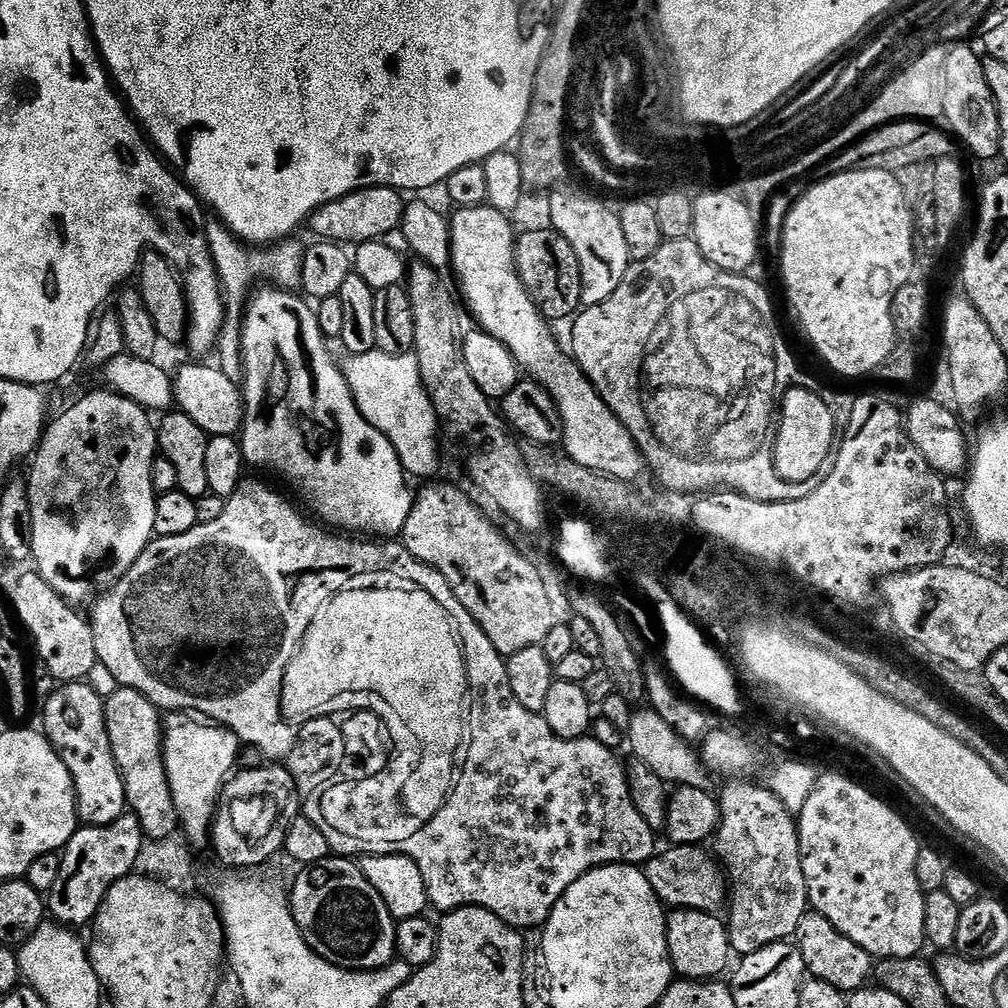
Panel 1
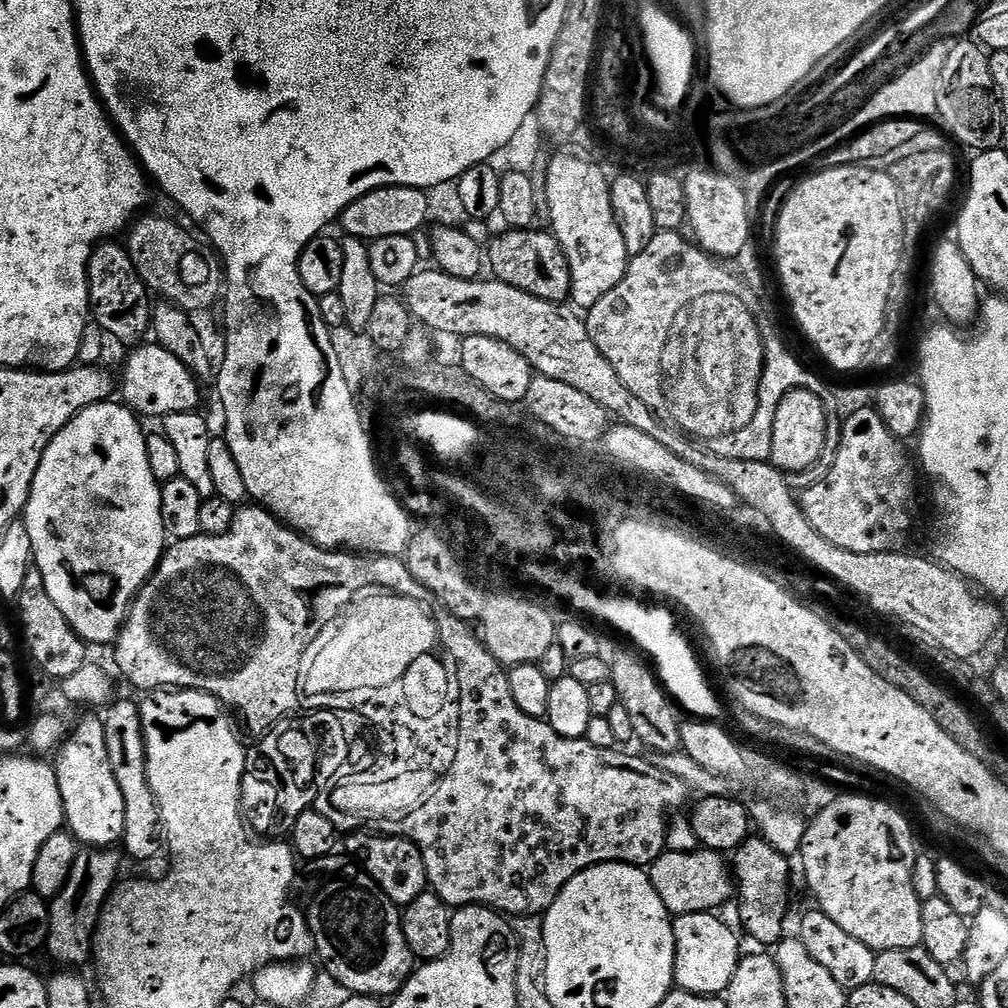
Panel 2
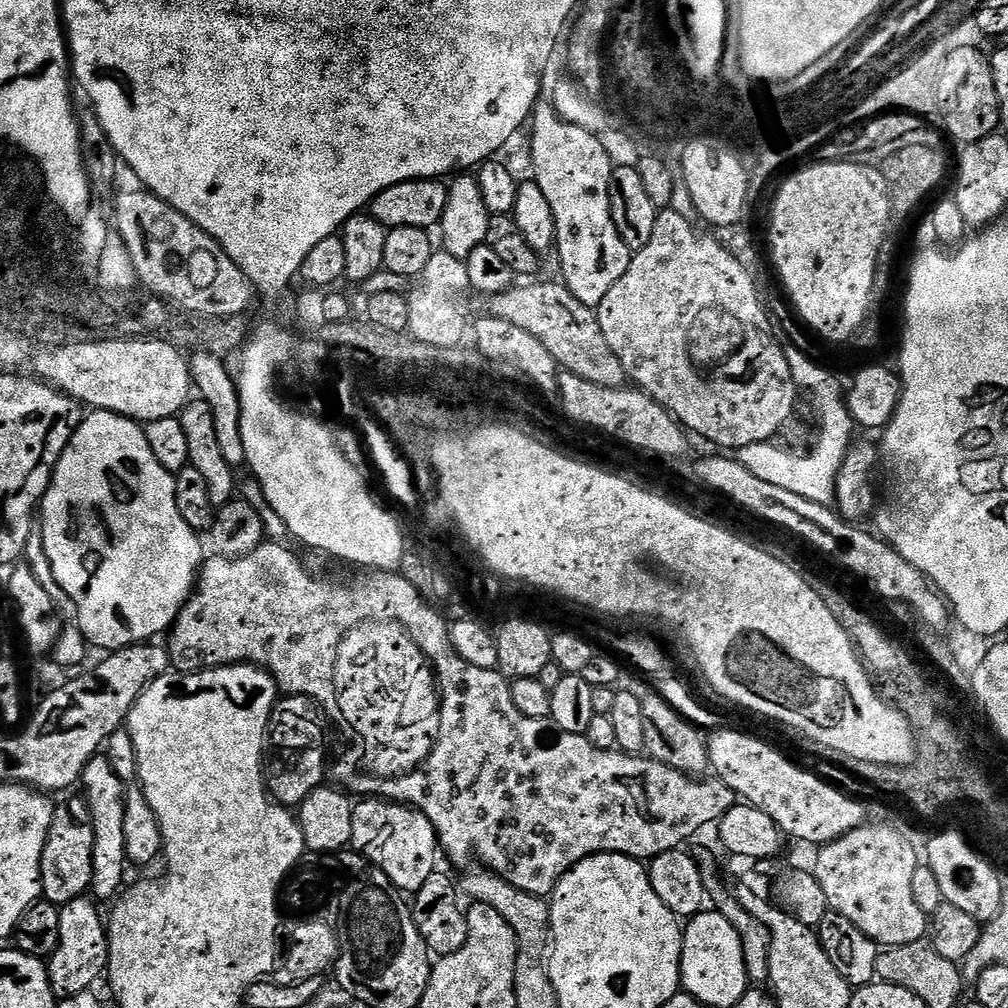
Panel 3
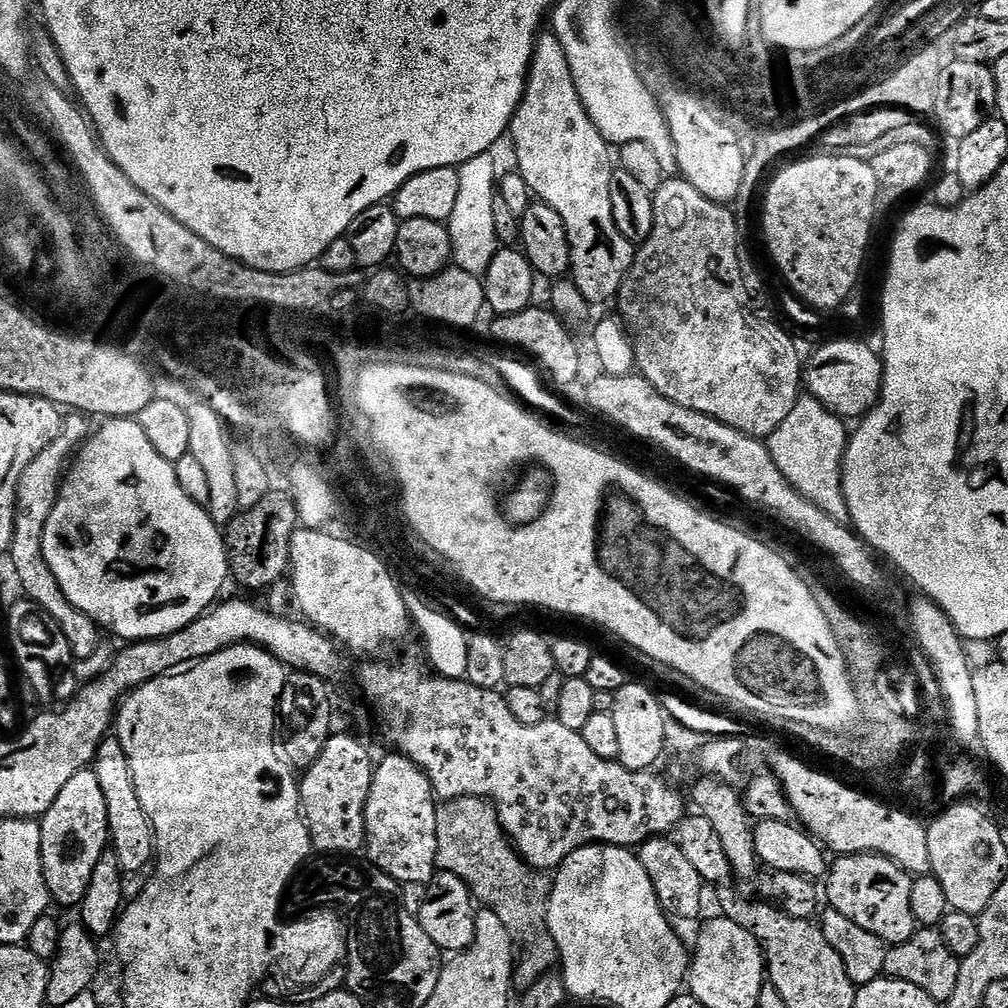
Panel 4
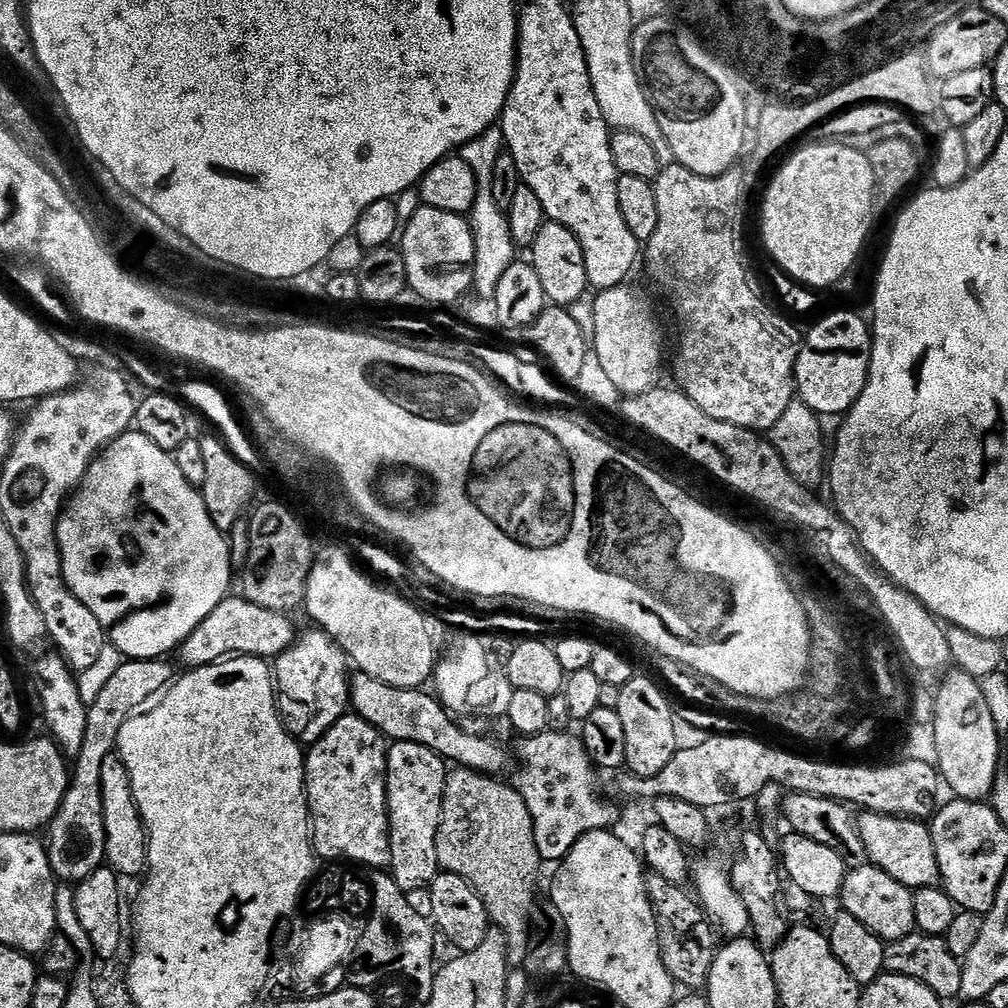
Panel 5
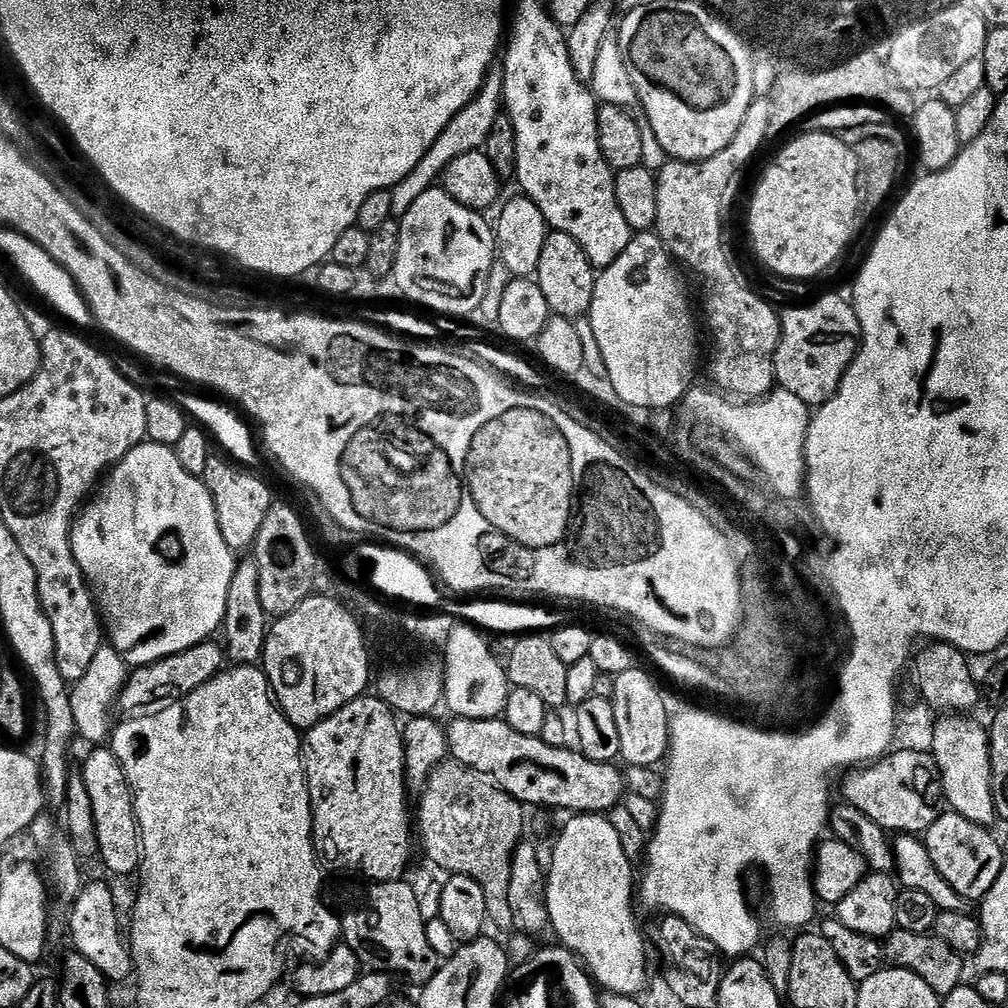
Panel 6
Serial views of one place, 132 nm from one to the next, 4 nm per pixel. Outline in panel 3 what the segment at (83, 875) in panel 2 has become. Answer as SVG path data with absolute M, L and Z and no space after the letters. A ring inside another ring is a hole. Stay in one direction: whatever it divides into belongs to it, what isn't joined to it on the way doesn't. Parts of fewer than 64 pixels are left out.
M81 898L71 900L69 904L61 907L62 923L58 929L58 946L46 960L50 986L57 1001L74 998L74 994L82 994L96 988L96 979L105 975L108 967L106 920L103 915L100 917L95 906L97 907L91 899Z

